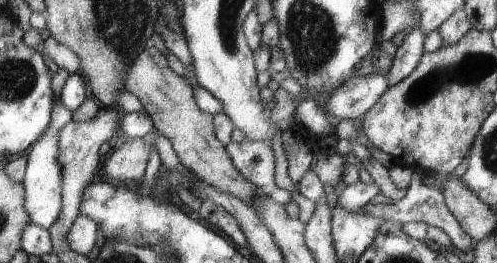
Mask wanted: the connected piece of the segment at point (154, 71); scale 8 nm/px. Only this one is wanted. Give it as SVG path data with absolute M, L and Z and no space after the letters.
M151 45L147 46L145 50L141 51L136 56L134 63L128 70L127 78L125 78L125 90L135 94L144 106L144 111L152 118L154 128L158 133L163 134L165 138L169 138L179 161L186 170L189 170L193 175L204 180L208 185L215 187L218 191L226 192L229 195L235 195L244 203L247 203L251 208L256 199L256 190L258 189L252 182L249 182L242 174L235 168L232 160L229 158L225 145L217 140L213 119L214 115L203 112L195 102L193 86L183 77L177 76L176 72L170 68L167 57Z

